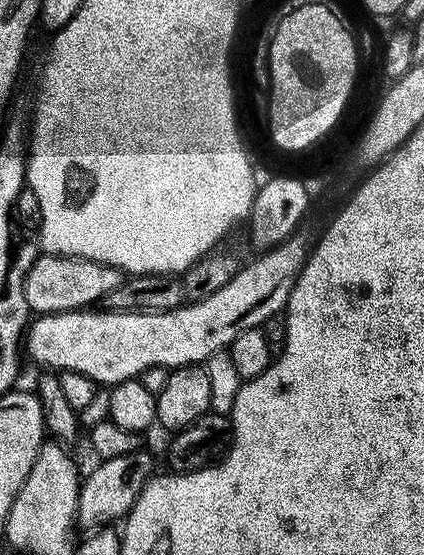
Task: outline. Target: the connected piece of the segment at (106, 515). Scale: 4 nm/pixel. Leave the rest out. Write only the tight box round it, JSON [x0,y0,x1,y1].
[76,451,156,531]

